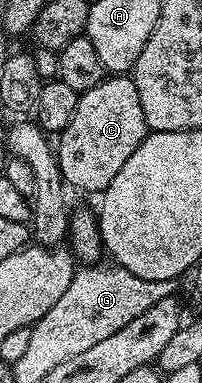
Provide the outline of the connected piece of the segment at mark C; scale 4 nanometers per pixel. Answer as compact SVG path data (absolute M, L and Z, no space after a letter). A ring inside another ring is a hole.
M126 73L104 77L92 89L79 94L72 121L57 136L56 150L63 180L73 190L75 187L78 191L106 191L116 173L124 169L124 161L136 153L147 134L144 105L140 105L140 93L136 93L133 78Z

